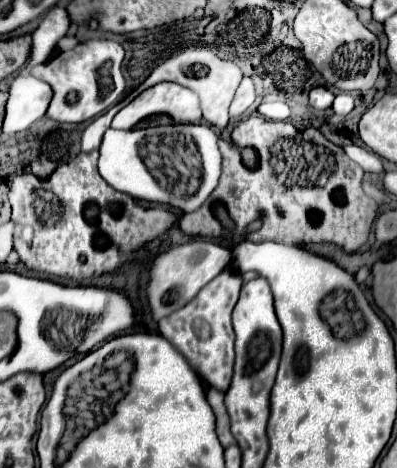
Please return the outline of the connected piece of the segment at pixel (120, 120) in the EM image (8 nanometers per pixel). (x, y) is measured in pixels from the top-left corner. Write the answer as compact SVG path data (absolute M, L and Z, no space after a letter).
M157 83L135 97L127 107L123 107L111 127L113 129L133 129L143 117L167 113L179 123L199 123L201 109L197 95L177 83Z

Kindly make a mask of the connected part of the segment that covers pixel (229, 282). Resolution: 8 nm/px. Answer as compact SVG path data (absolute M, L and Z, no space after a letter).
M223 269L217 279L207 283L195 299L191 299L185 307L173 311L165 319L157 323L159 333L189 361L189 365L195 369L201 379L219 389L225 391L231 383L233 373L233 341L235 333L231 327L231 311L239 299L239 291L243 285L241 273L233 273L229 269Z

